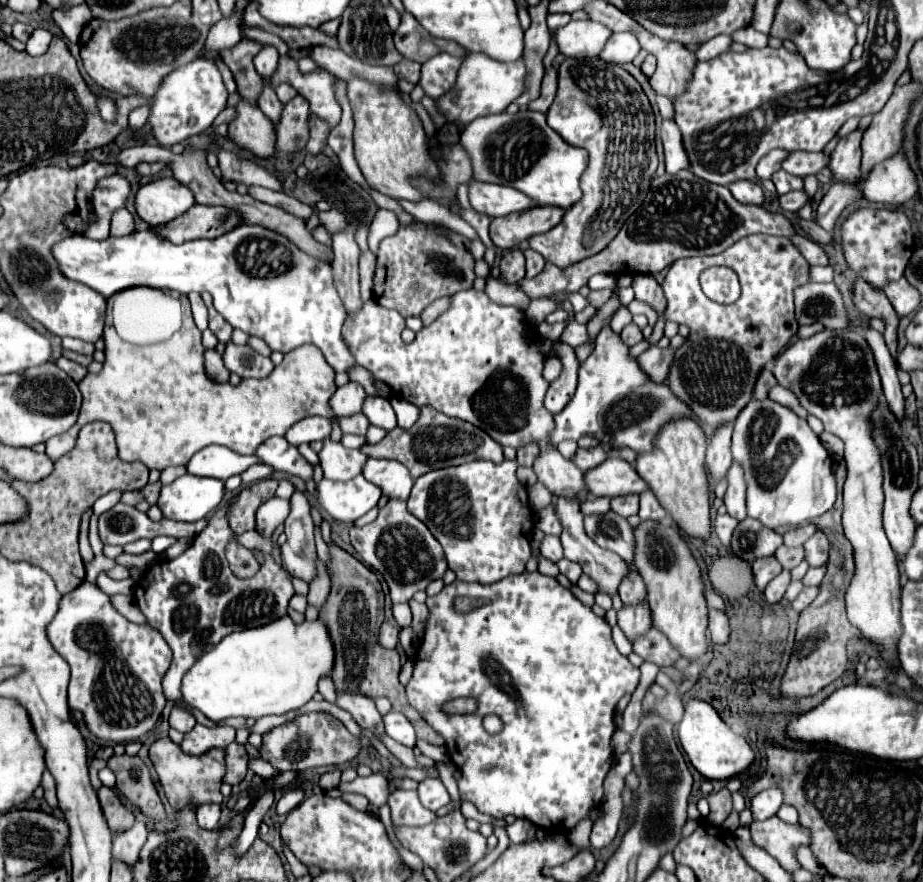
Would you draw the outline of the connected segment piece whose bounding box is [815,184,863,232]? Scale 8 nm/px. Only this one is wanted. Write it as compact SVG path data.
M831 184L827 194L823 196L819 208L817 208L817 224L823 226L827 232L835 228L835 222L839 220L841 212L853 204L857 198L861 198L861 188L853 188L853 184Z

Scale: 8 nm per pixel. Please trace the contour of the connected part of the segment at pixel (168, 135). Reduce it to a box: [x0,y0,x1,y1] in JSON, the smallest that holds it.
[149,60,227,146]

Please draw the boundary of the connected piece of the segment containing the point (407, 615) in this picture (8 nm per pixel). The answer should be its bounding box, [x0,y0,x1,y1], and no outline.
[393,604,411,628]

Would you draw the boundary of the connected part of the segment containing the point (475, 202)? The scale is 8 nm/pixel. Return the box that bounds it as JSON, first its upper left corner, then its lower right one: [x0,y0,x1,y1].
[469,182,533,218]

